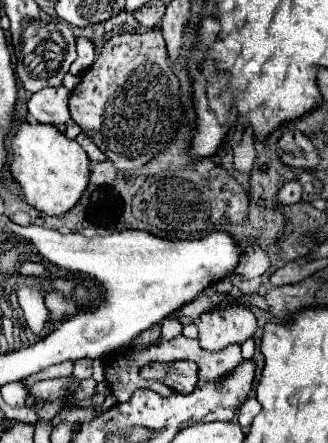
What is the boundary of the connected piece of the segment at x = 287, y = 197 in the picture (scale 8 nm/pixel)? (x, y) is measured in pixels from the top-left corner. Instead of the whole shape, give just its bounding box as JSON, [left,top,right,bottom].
[277,180,301,206]

